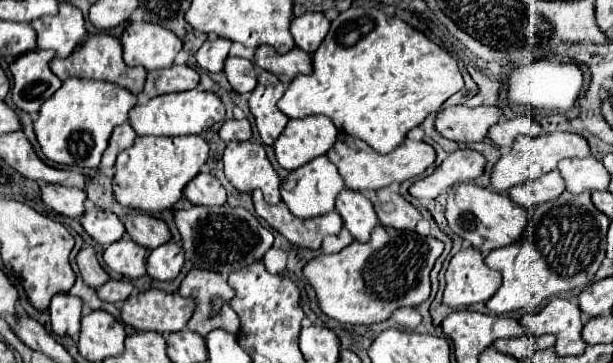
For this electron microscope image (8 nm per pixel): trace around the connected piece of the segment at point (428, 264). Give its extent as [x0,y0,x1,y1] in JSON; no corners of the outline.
[302,225,444,325]

